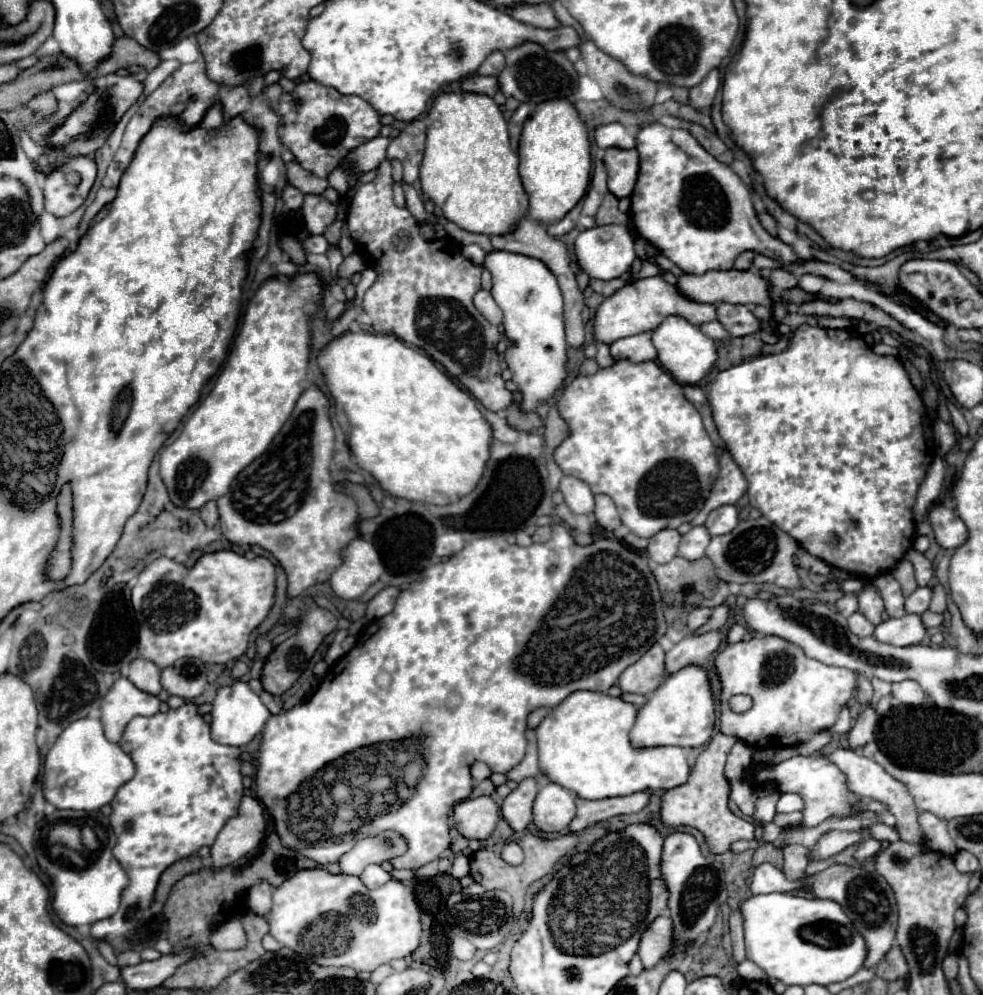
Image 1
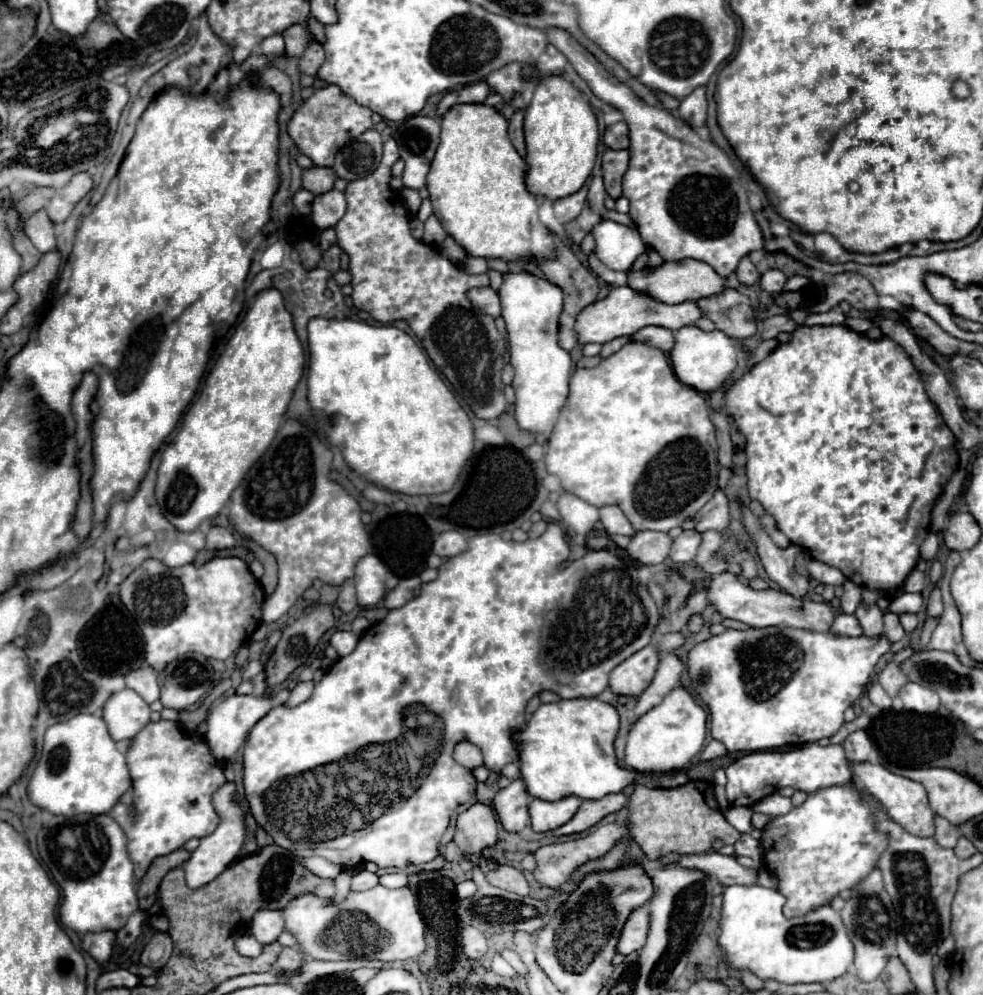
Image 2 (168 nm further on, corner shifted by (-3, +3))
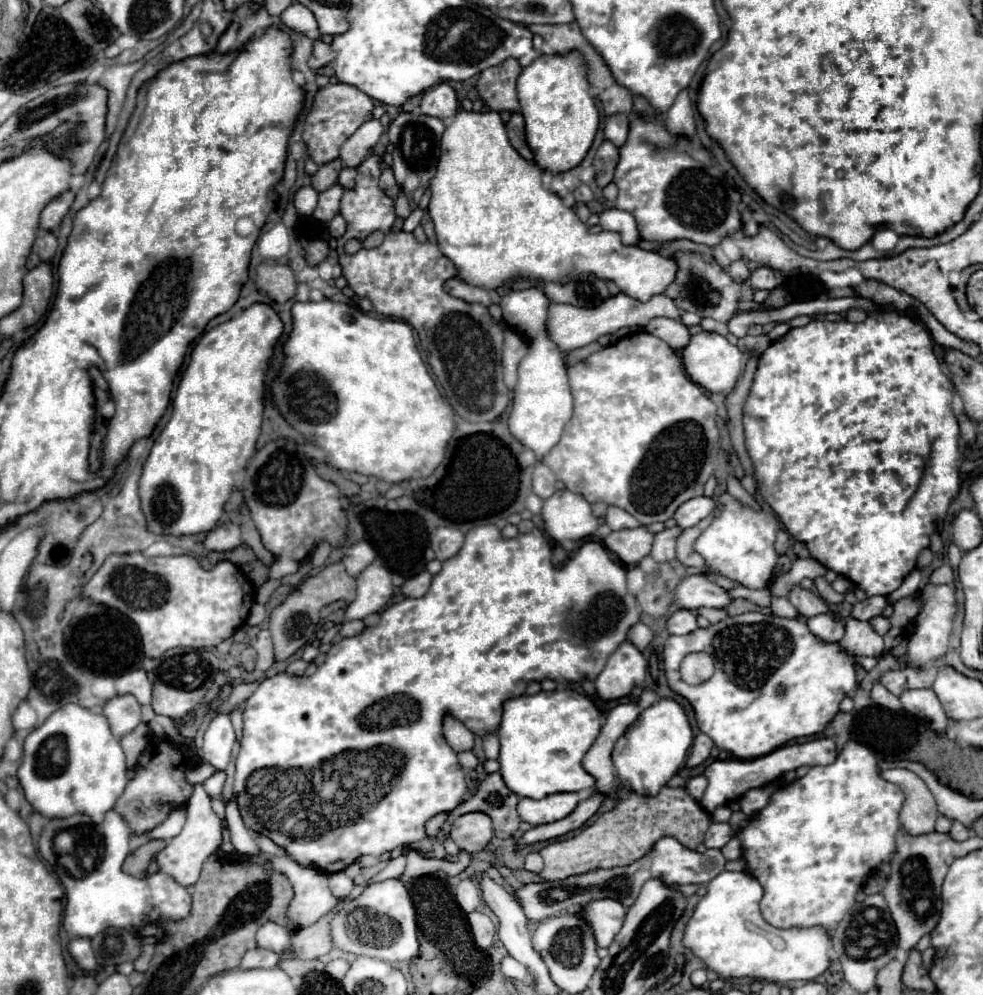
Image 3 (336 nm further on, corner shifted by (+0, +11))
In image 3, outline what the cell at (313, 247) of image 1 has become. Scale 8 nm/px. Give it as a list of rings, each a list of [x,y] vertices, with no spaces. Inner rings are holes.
[[[336,215],[336,217],[328,223],[328,233],[330,233],[330,237],[338,239],[338,237],[342,237],[344,231],[346,231],[346,221],[344,221],[342,215]]]

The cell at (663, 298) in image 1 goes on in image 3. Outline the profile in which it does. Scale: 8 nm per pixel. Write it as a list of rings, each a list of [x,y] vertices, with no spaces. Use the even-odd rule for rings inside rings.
[[[624,293],[618,295],[610,295],[606,301],[602,301],[596,307],[576,307],[576,305],[550,305],[550,321],[548,321],[548,329],[550,329],[550,339],[558,345],[560,351],[572,351],[578,347],[584,347],[592,341],[596,341],[602,335],[610,335],[616,333],[622,327],[632,327],[632,325],[646,325],[646,321],[654,319],[654,317],[670,317],[676,321],[682,321],[682,311],[678,309],[678,305],[674,303],[674,299],[666,297],[666,295],[658,295],[652,297],[646,303],[640,303]]]

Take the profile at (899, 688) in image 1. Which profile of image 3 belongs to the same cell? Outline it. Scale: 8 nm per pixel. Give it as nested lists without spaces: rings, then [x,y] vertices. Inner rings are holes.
[[[908,689],[900,695],[900,703],[908,713],[914,713],[916,717],[934,725],[934,729],[938,729],[938,733],[946,731],[948,717],[946,717],[934,689]]]

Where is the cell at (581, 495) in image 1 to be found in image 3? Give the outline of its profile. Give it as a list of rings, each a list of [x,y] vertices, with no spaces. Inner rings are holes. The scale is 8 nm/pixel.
[[[568,489],[556,491],[544,501],[542,517],[548,535],[558,543],[564,539],[576,541],[590,537],[598,527],[598,521],[592,513],[592,503]]]

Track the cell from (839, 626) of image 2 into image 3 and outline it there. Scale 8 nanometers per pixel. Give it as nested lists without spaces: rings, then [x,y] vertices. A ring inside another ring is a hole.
[[[820,613],[820,615],[814,615],[812,619],[806,619],[810,631],[818,637],[822,637],[824,641],[840,641],[846,633],[846,625],[842,621],[840,615],[836,613]]]

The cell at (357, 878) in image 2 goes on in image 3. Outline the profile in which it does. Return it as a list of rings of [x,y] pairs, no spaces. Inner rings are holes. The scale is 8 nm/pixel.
[[[338,871],[338,873],[330,875],[330,889],[332,889],[334,895],[344,897],[352,891],[352,887],[354,887],[354,881],[344,871]]]

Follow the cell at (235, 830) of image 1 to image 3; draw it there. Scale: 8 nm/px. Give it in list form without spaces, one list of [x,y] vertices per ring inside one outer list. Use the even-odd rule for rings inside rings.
[[[194,785],[194,793],[186,805],[186,825],[184,825],[182,833],[178,837],[170,839],[166,849],[162,849],[156,857],[160,871],[172,875],[180,885],[194,885],[200,877],[206,857],[214,855],[220,849],[222,831],[224,831],[224,825],[222,825],[222,819],[212,809],[210,795],[204,791],[202,785]]]

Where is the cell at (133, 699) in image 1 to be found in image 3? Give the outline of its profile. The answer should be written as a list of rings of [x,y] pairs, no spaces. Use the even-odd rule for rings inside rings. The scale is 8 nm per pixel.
[[[116,695],[112,697],[104,709],[104,717],[108,719],[110,731],[116,739],[122,739],[128,735],[138,723],[140,723],[140,703],[134,695]]]

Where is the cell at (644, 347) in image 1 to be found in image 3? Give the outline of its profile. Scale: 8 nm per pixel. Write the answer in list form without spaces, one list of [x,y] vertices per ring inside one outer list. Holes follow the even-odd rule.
[[[658,317],[658,319],[648,321],[644,331],[650,333],[650,335],[660,337],[672,349],[682,349],[690,339],[690,333],[688,333],[686,325],[682,325],[682,323],[674,321],[674,319],[666,319],[666,317]]]

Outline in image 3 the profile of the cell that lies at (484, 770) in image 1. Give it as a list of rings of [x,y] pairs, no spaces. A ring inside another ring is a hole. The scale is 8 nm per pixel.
[[[446,717],[444,721],[444,737],[448,741],[448,745],[456,751],[456,753],[462,753],[462,751],[472,751],[474,747],[474,733],[468,731],[458,719],[454,717]]]

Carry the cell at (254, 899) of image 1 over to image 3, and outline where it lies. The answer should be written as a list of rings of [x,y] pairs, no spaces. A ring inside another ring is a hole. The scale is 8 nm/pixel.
[[[272,921],[264,923],[256,933],[256,943],[262,949],[272,949],[282,953],[288,947],[288,941],[290,941],[290,931],[286,931],[284,927]]]

